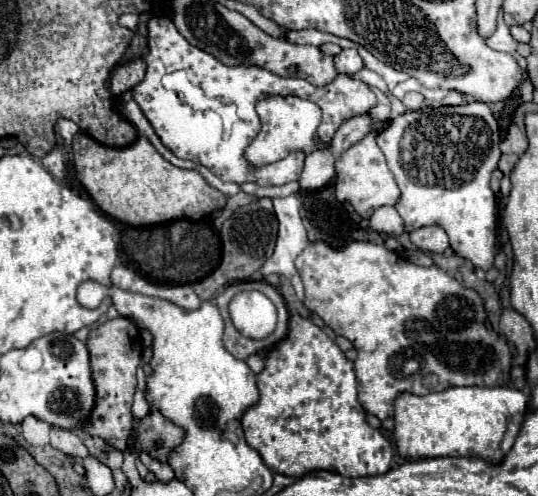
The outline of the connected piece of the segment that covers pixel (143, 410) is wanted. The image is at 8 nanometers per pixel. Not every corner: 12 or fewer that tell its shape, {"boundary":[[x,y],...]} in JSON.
{"boundary":[[135,393],[133,409],[135,421],[149,415],[145,393]]}

